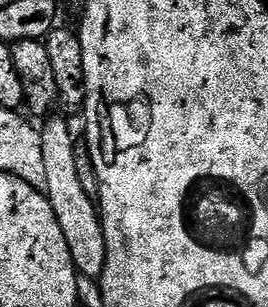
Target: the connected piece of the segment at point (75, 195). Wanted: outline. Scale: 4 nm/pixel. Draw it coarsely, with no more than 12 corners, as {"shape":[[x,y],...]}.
{"shape":[[66,121],[39,129],[46,182],[77,273],[106,260],[98,204],[83,192]]}

